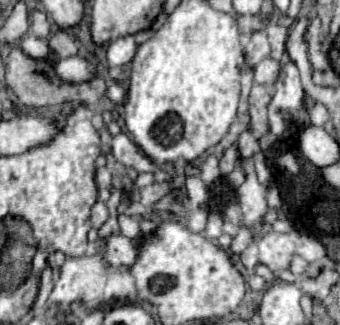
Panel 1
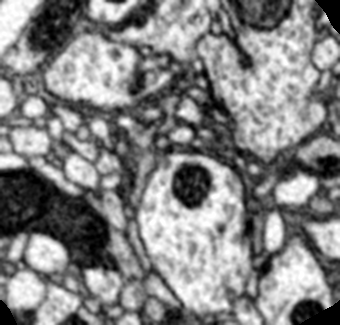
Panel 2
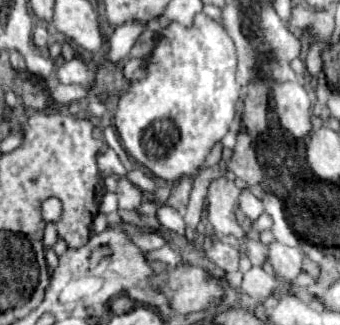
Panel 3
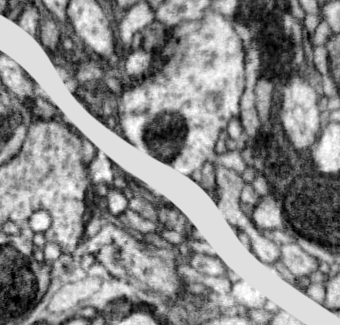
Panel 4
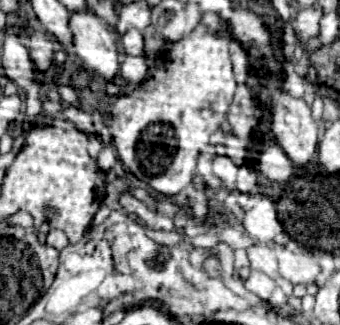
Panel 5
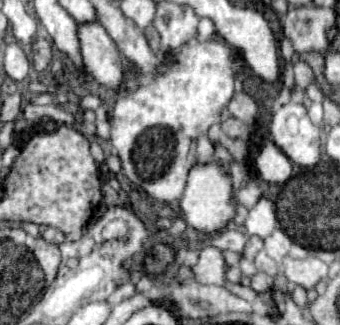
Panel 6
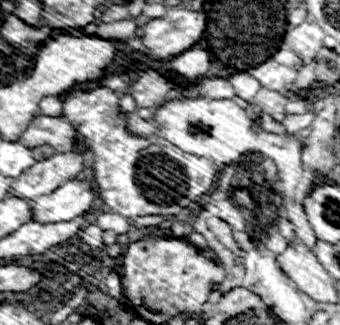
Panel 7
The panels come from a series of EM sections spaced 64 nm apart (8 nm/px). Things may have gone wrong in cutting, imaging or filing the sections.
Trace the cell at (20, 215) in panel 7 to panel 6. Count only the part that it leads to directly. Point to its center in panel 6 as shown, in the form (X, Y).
(72, 0)

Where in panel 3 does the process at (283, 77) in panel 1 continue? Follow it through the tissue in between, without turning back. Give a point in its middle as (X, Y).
(294, 107)

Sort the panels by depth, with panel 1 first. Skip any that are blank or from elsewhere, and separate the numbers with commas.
1, 2, 3, 4, 5, 6, 7

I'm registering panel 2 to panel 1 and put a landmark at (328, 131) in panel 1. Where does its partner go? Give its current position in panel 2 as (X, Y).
(52, 273)

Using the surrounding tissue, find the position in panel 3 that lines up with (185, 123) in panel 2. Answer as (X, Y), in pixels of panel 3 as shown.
(137, 188)

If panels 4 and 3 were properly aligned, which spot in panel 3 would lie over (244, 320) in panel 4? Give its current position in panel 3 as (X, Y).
(252, 312)

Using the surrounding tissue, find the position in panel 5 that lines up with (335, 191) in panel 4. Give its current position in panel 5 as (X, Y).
(333, 193)

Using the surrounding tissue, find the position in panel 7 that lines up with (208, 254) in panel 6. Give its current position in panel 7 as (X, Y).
(267, 144)

